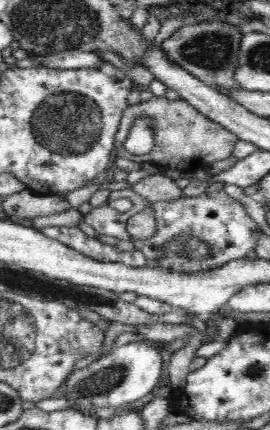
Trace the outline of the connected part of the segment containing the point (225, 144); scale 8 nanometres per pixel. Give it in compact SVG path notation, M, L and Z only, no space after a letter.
M153 96L149 101L127 107L123 112L115 141L117 142L117 159L128 165L131 154L124 148L123 143L129 135L137 117L146 117L152 121L154 131L154 148L147 153L147 161L152 164L159 163L163 167L178 169L185 173L195 173L197 169L207 164L226 159L232 155L235 144L240 140L223 126L211 121L207 116L201 115L190 103L183 99L169 100L165 96Z

